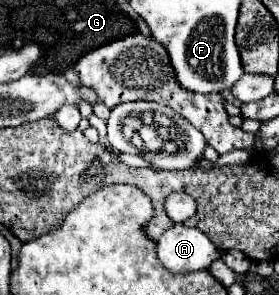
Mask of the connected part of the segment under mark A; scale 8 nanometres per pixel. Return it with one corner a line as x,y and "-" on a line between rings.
175,224
157,242
157,258
167,272
189,274
207,270
219,258
219,250
197,228

